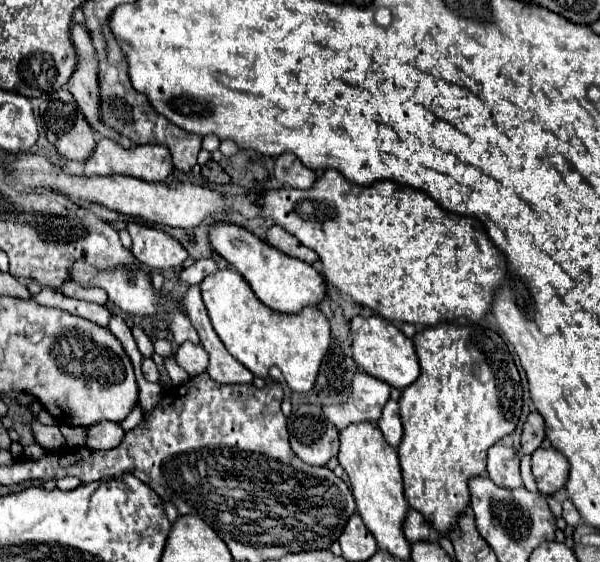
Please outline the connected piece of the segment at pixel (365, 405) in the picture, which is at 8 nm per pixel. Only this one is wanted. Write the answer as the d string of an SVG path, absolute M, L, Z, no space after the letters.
M357 372L353 376L353 396L343 406L325 406L323 414L343 430L349 422L373 422L381 418L381 410L389 400L391 386L365 374Z

